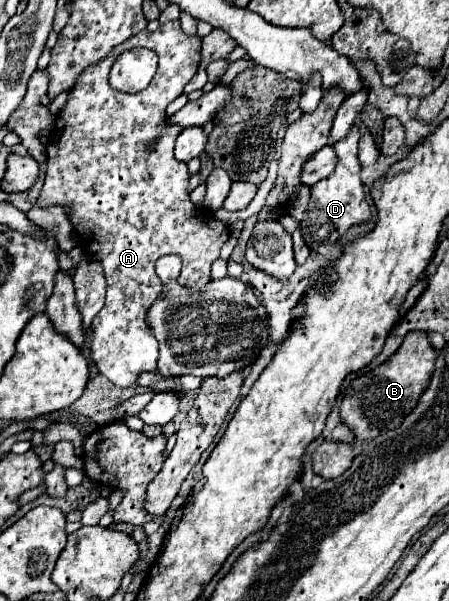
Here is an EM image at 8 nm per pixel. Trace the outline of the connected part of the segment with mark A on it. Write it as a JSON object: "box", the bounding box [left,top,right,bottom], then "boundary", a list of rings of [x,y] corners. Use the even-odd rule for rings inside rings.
{"box":[39,21,229,387],"boundary":[[[169,21],[161,25],[157,31],[141,31],[131,37],[127,43],[113,47],[109,55],[105,55],[99,63],[89,65],[77,85],[71,89],[65,107],[59,111],[55,125],[49,135],[47,153],[47,177],[39,195],[39,205],[69,205],[71,207],[71,223],[79,237],[79,243],[85,245],[89,253],[95,253],[107,277],[107,299],[103,309],[93,319],[93,339],[91,353],[93,361],[115,387],[131,387],[137,383],[137,377],[145,371],[157,371],[157,339],[153,339],[151,329],[145,323],[145,313],[151,303],[161,295],[163,283],[155,273],[155,261],[163,255],[175,253],[183,259],[183,271],[179,275],[179,283],[187,289],[203,289],[211,281],[211,265],[219,259],[219,249],[229,239],[229,229],[217,219],[207,219],[207,215],[189,201],[187,183],[189,173],[187,165],[179,163],[173,157],[173,145],[179,127],[167,127],[165,109],[171,101],[175,101],[189,79],[197,73],[201,61],[201,37],[187,35],[179,21]],[[133,47],[147,47],[159,55],[159,67],[153,77],[153,83],[145,91],[139,93],[121,93],[111,89],[109,85],[109,69],[117,55]],[[151,139],[157,139],[153,149],[149,151]]]}

